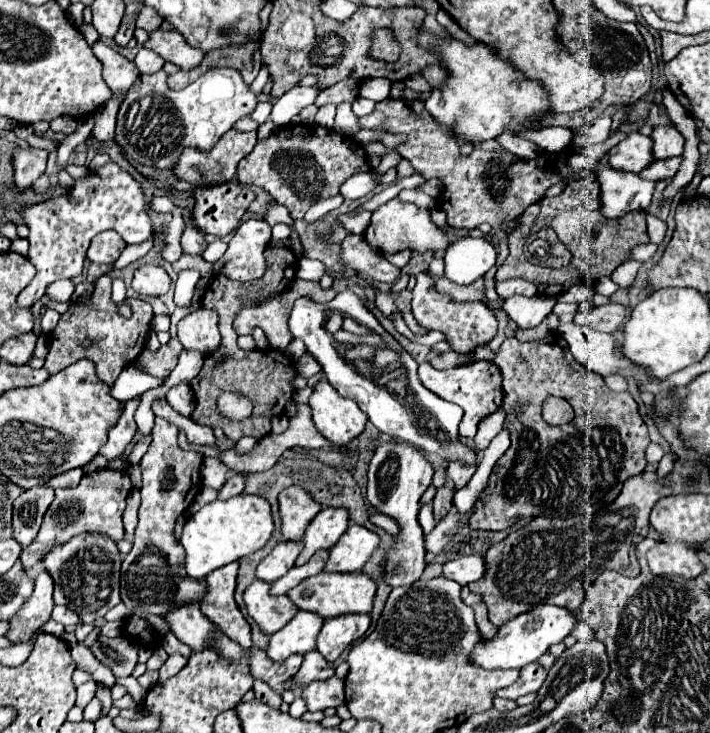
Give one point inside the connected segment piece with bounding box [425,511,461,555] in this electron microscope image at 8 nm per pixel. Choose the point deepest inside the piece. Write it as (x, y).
(445, 530)

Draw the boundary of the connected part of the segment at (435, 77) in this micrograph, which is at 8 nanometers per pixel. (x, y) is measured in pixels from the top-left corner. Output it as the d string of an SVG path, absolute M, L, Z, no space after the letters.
M431 65L431 67L423 69L423 71L421 71L421 75L431 83L431 87L439 87L439 85L441 85L441 81L445 81L445 79L447 79L447 71L445 71L445 69L441 69L441 65Z

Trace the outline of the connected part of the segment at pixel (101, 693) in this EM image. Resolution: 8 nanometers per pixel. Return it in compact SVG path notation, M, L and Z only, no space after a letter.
M97 685L97 699L101 701L101 707L103 707L103 713L109 713L111 705L113 705L113 699L111 699L111 687L107 685Z

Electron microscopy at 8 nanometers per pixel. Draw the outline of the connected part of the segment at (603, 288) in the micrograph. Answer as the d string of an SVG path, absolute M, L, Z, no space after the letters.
M611 277L599 279L599 281L597 281L597 285L595 285L595 291L597 291L597 293L601 293L601 295L613 295L617 289L619 289L619 285L617 285Z

